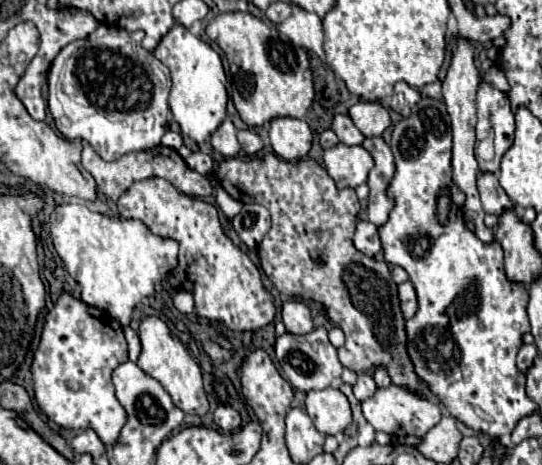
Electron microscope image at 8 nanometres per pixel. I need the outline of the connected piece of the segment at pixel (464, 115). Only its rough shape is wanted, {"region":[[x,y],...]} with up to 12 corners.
{"region":[[456,39],[442,81],[452,119],[452,173],[470,231],[492,241],[477,189],[480,73],[474,43]]}

